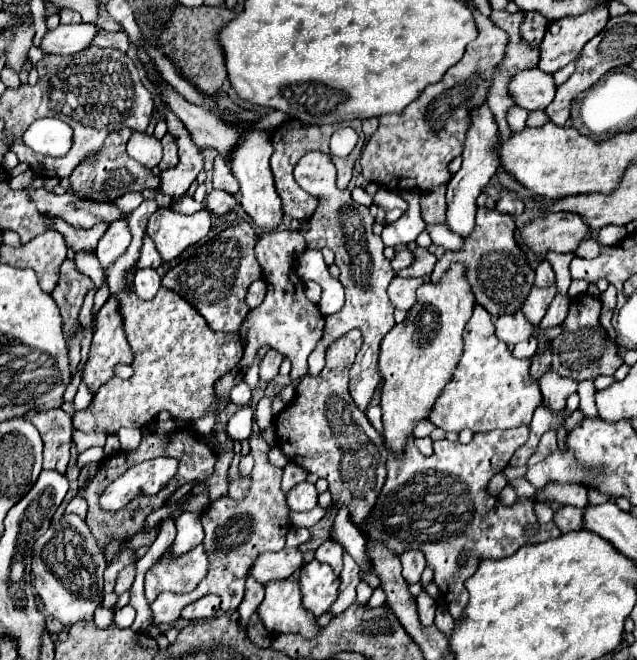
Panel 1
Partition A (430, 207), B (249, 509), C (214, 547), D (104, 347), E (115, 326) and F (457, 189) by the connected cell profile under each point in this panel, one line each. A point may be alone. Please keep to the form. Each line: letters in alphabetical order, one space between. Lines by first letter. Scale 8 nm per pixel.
A
B C
D E
F

